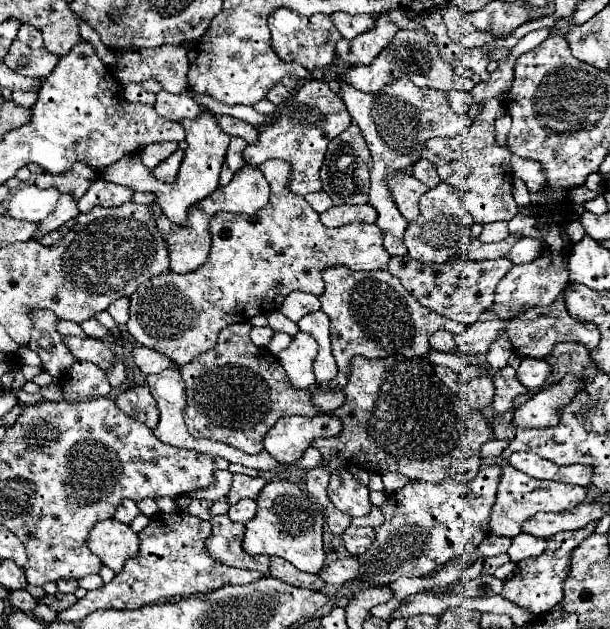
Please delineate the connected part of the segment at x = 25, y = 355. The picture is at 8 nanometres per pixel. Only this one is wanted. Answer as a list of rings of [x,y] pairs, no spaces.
[[[20,346],[18,352],[16,352],[16,356],[18,356],[18,360],[20,360],[22,364],[30,364],[30,366],[34,366],[34,364],[42,364],[40,358],[38,358],[38,354],[36,354],[34,350],[30,350],[28,346]]]

